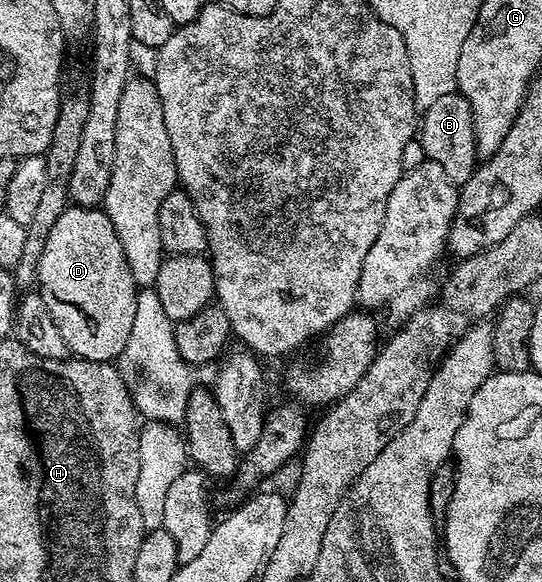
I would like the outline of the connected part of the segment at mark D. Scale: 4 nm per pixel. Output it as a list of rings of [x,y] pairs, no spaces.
[[[68,205],[61,212],[57,222],[50,229],[41,254],[37,293],[45,300],[49,313],[53,315],[53,324],[65,336],[68,351],[76,358],[90,362],[114,363],[122,355],[125,344],[129,344],[129,332],[133,332],[133,315],[137,312],[139,290],[125,264],[125,252],[121,252],[121,240],[113,232],[113,220],[109,220],[106,210],[94,206]]]

